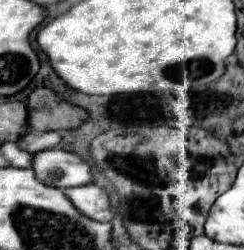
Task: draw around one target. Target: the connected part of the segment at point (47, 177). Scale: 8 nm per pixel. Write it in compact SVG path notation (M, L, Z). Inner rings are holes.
M62 148L44 150L34 156L34 172L48 186L72 188L92 184L92 168L90 164L74 152L66 152Z

